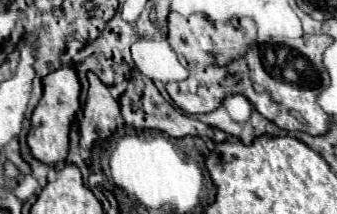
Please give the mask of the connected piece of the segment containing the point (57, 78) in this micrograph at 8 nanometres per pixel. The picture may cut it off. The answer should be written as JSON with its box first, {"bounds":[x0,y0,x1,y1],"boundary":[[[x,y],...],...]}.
{"bounds":[27,66,81,166],"boundary":[[[71,66],[55,70],[43,78],[43,98],[33,110],[31,130],[27,132],[27,146],[35,160],[43,164],[53,164],[53,166],[57,166],[59,162],[65,162],[67,146],[69,146],[69,126],[79,110],[79,90],[81,90],[81,84]]]}

